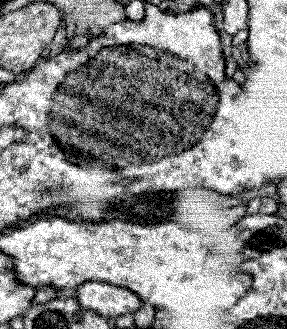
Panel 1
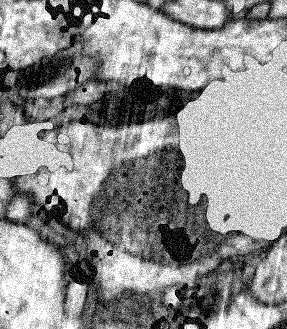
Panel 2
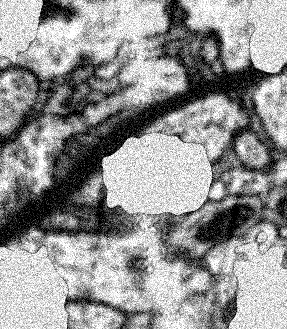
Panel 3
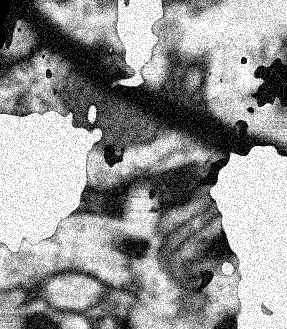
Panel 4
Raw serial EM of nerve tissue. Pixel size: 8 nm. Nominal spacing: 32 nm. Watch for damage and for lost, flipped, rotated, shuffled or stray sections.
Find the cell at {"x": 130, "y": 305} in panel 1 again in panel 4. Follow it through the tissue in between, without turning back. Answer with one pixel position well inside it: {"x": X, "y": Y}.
{"x": 74, "y": 292}

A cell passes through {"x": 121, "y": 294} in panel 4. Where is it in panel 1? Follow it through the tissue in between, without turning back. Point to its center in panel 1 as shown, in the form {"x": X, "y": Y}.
{"x": 145, "y": 317}

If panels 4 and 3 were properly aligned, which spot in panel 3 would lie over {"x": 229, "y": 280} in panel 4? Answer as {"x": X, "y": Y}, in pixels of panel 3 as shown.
{"x": 227, "y": 262}

